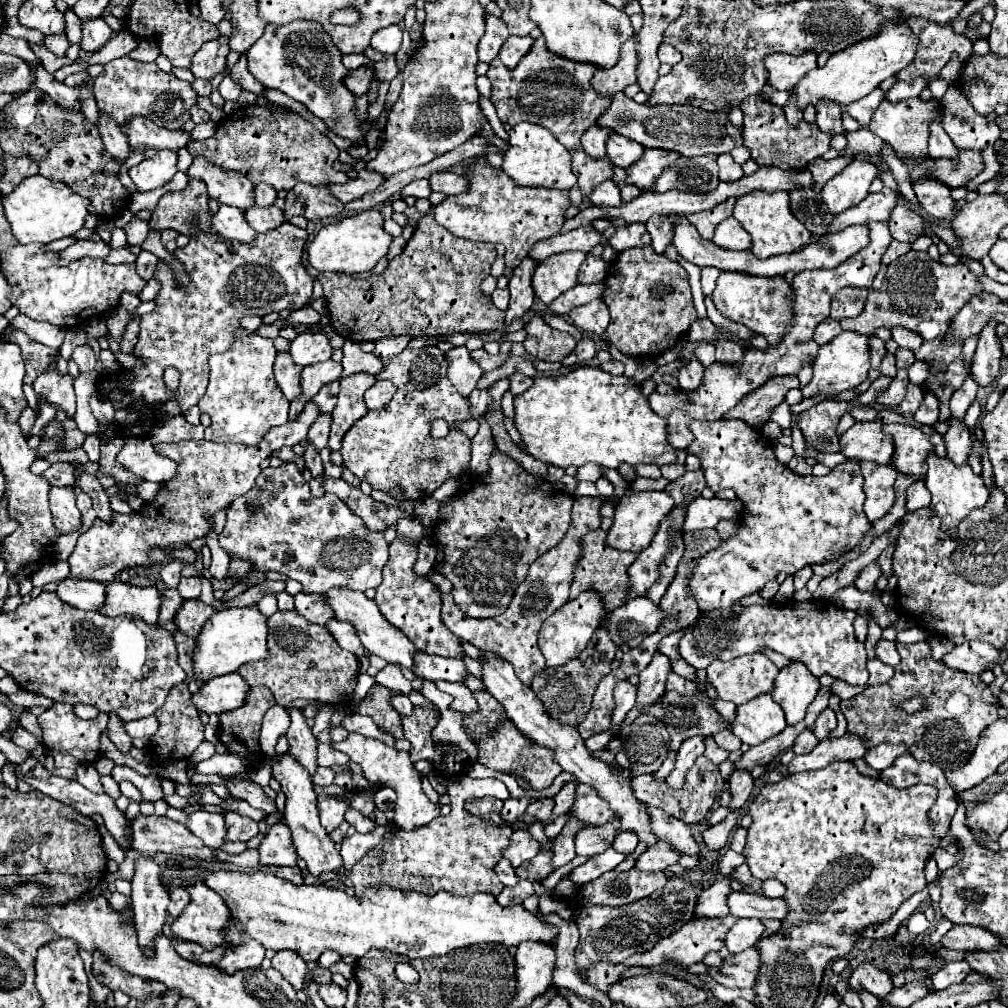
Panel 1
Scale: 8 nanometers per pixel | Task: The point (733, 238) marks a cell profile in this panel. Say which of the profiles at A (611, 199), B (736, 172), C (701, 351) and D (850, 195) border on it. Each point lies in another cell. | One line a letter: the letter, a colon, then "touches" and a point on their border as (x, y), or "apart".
A: apart
B: apart
C: apart
D: apart

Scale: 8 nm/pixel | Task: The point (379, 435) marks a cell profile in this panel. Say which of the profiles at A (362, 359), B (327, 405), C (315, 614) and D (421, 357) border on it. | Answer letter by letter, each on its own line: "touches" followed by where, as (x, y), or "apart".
A: apart
B: apart
C: apart
D: touches (423, 388)

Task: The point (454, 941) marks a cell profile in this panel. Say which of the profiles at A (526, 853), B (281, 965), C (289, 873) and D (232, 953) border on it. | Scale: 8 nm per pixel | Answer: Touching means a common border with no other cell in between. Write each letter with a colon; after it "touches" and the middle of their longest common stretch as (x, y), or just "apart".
A: apart
B: touches (296, 954)
C: touches (291, 882)
D: touches (247, 940)

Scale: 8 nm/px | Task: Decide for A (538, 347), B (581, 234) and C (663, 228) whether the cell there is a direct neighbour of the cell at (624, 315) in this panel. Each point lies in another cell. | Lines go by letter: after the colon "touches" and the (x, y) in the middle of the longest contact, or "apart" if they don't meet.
A: apart
B: apart
C: touches (656, 252)

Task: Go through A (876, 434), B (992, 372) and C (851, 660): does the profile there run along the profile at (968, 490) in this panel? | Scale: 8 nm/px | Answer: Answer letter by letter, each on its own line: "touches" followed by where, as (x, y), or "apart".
A: apart
B: apart
C: apart

